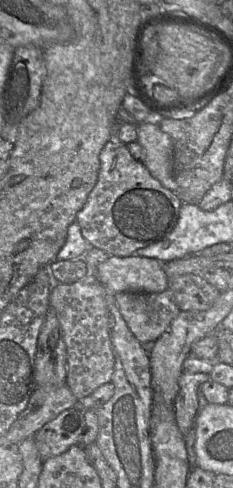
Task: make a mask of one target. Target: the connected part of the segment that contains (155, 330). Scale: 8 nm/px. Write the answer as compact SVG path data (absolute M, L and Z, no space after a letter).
M168 289L157 293L117 292L114 298L128 328L142 345L153 344L181 312Z

